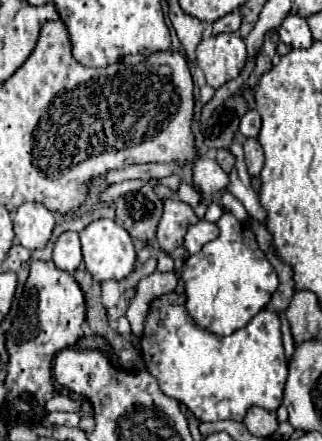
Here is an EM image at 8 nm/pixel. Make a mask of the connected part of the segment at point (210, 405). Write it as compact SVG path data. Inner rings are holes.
M166 293L162 299L154 301L154 305L150 307L150 313L146 317L144 337L140 345L142 345L142 357L146 363L146 369L152 377L156 377L164 395L174 397L176 401L182 401L202 421L212 421L212 423L228 421L228 419L244 421L246 411L250 407L262 407L268 411L276 411L282 403L288 367L284 361L280 319L276 313L262 309L260 313L256 313L250 319L246 327L234 331L228 337L218 337L194 325L194 321L186 313L184 295Z

